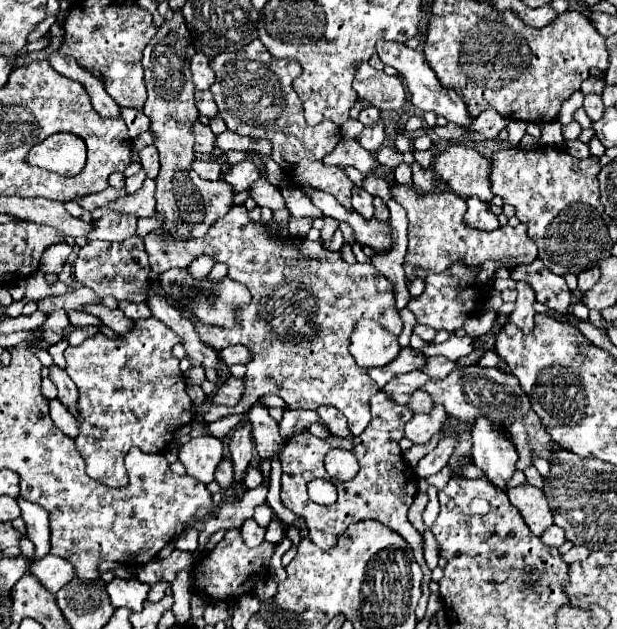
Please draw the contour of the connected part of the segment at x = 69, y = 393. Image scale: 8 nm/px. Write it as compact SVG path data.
M56 365L50 367L50 375L48 377L52 379L52 383L58 389L58 401L74 415L76 423L80 425L82 423L82 417L78 417L78 389L76 389L74 381L68 377L66 371L58 369Z

